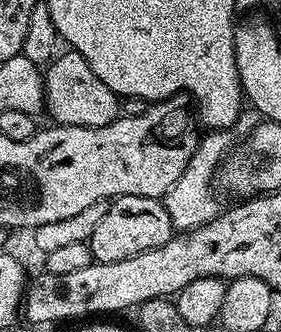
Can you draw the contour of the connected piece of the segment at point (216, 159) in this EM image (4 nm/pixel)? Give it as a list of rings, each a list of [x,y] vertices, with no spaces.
[[[244,109],[234,124],[234,129],[216,129],[202,135],[198,141],[195,154],[192,155],[188,166],[185,167],[179,181],[172,187],[171,191],[163,198],[163,203],[172,220],[173,227],[176,231],[189,231],[200,225],[206,224],[217,216],[219,205],[211,194],[213,191],[213,181],[215,171],[220,167],[228,150],[236,143],[238,137],[244,138],[249,135],[262,121],[262,115],[257,109]]]

